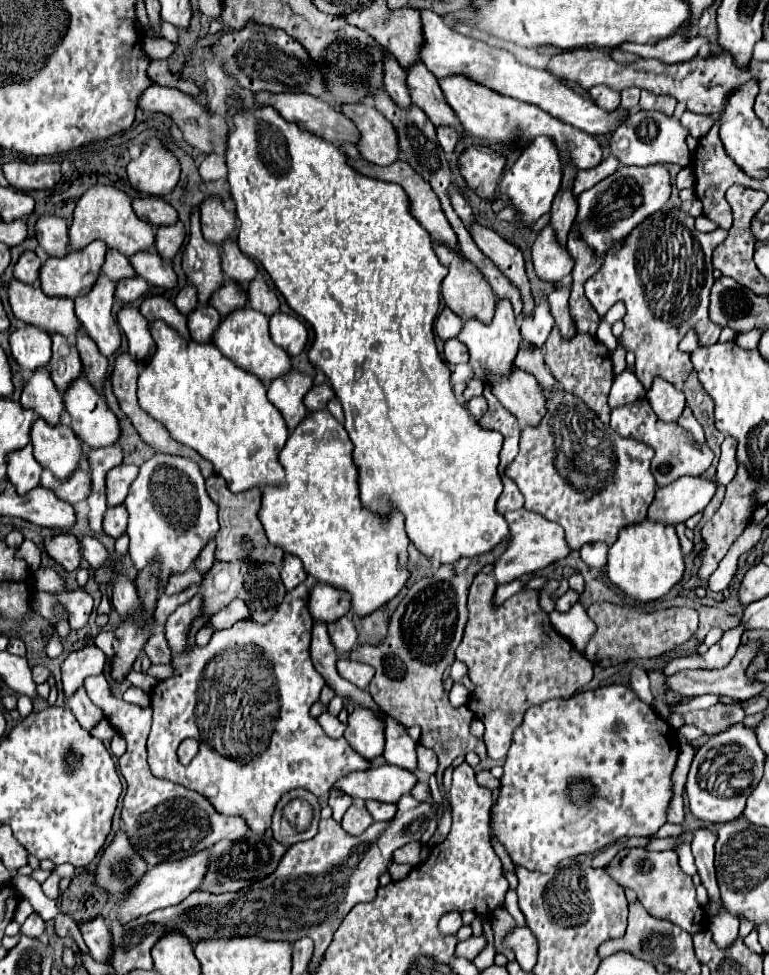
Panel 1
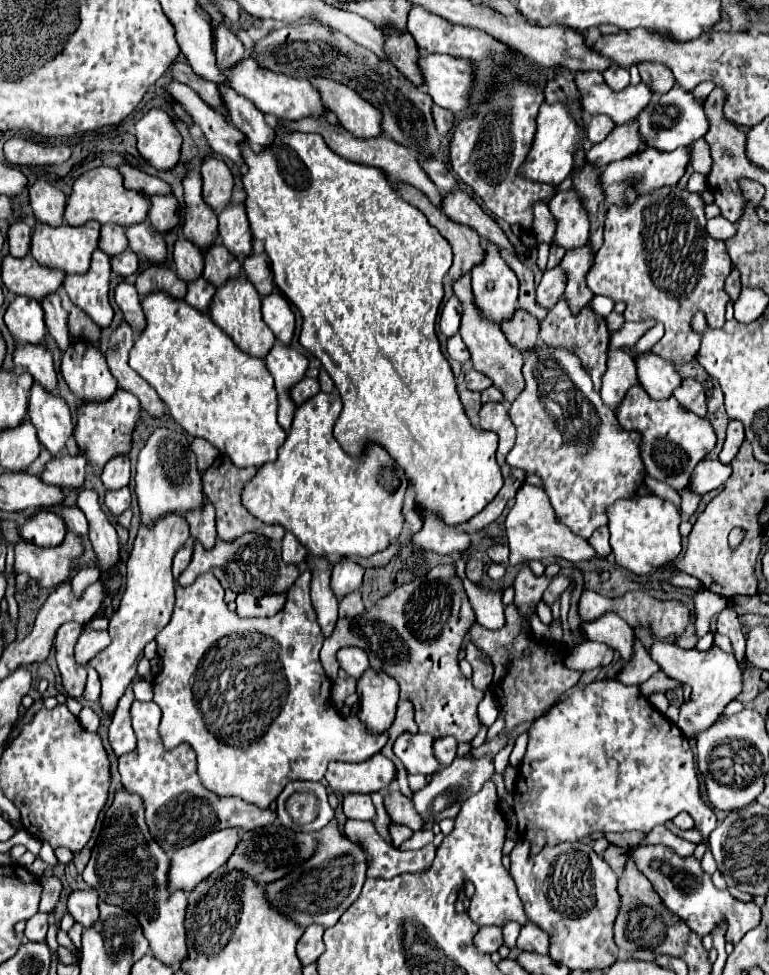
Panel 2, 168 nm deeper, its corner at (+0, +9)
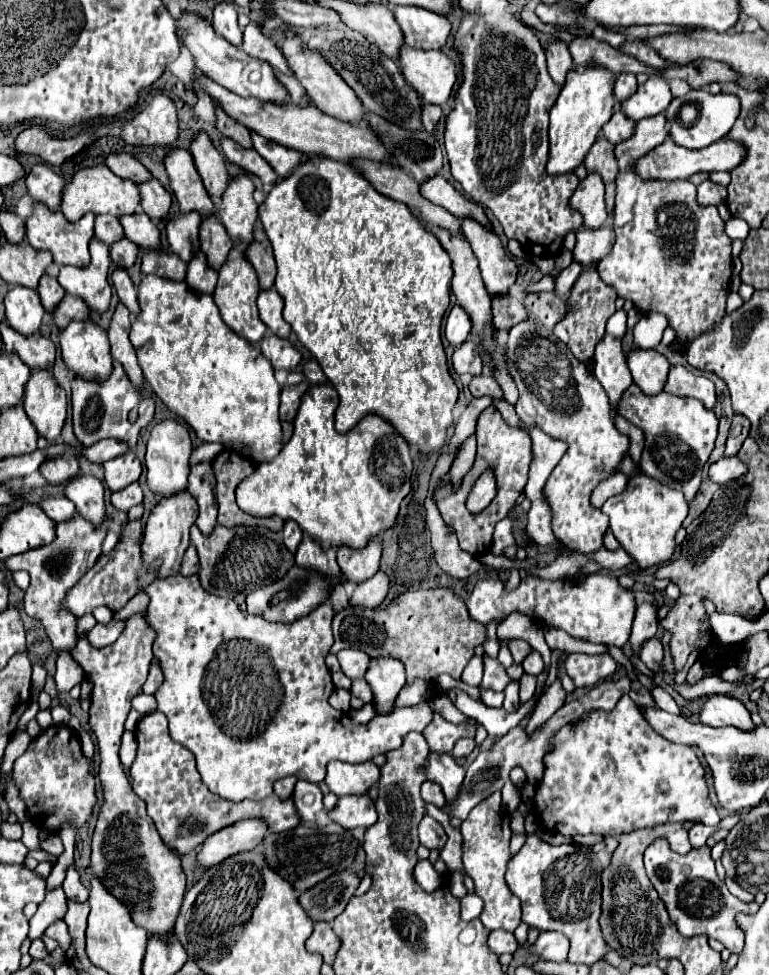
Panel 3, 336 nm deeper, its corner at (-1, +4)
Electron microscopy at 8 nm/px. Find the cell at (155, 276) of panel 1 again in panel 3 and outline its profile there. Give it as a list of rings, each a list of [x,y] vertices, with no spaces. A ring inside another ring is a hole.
[[[140,207],[138,213],[120,217],[120,223],[124,227],[124,235],[140,249],[160,249],[160,231]]]

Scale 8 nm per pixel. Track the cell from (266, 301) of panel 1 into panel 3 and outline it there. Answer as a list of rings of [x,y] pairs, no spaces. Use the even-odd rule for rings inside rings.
[[[270,241],[250,243],[246,249],[246,259],[258,275],[260,289],[270,291],[274,287],[274,277],[276,277],[276,263],[274,263],[274,255],[270,249]]]

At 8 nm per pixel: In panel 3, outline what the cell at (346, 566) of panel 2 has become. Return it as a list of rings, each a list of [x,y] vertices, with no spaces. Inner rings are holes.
[[[380,537],[370,541],[366,549],[338,549],[338,565],[346,575],[346,583],[358,585],[378,571],[380,563]]]

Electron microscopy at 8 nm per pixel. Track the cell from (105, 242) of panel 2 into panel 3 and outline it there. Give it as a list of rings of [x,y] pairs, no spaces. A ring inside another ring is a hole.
[[[96,217],[94,231],[96,231],[94,237],[108,247],[114,241],[120,241],[124,237],[124,231],[122,231],[122,225],[120,225],[118,217]]]

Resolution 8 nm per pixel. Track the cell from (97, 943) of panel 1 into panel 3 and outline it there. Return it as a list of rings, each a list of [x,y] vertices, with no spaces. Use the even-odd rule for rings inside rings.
[[[72,865],[66,871],[66,879],[64,879],[62,887],[64,887],[64,893],[70,901],[76,901],[76,903],[86,903],[88,901],[88,889],[80,883],[80,877],[78,877],[78,873]]]

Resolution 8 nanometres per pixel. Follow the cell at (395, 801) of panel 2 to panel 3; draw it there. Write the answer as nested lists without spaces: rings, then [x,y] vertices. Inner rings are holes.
[[[424,815],[418,825],[418,837],[420,837],[420,843],[426,845],[428,849],[442,849],[446,843],[446,833],[442,825],[428,815]]]

